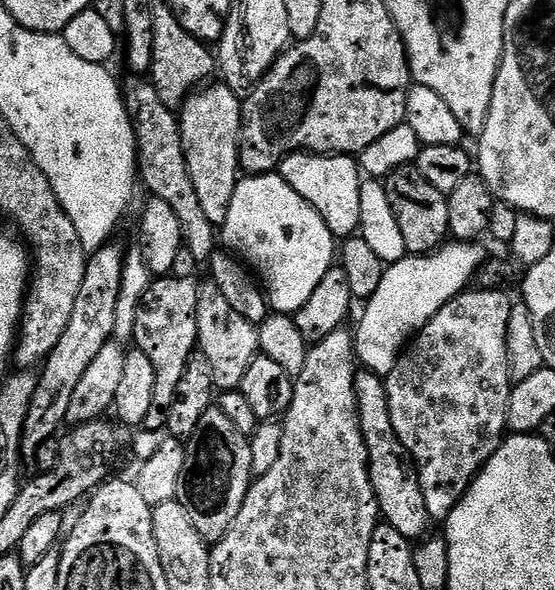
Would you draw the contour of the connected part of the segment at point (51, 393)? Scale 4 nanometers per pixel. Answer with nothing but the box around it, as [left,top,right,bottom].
[19,242,127,457]

